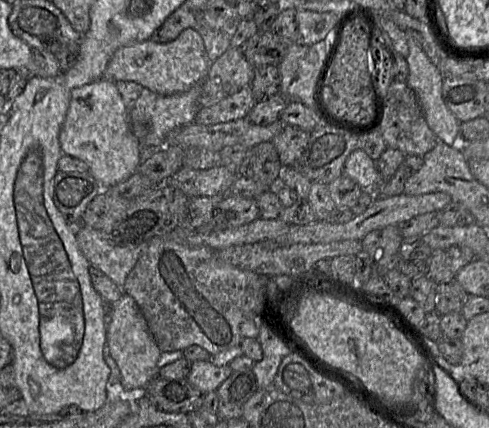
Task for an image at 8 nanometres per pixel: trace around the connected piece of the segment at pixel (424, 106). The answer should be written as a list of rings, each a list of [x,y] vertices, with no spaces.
[[[407,36],[409,54],[406,61],[409,67],[409,74],[406,80],[407,85],[415,92],[425,120],[438,137],[447,145],[458,145],[460,142],[460,124],[452,111],[447,107],[443,98],[444,76],[438,66],[426,55],[421,46],[413,37]]]

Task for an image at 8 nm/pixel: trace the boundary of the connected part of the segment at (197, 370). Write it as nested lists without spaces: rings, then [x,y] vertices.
[[[201,360],[192,362],[186,379],[191,386],[206,394],[216,391],[231,373],[229,365],[215,366],[209,360]]]

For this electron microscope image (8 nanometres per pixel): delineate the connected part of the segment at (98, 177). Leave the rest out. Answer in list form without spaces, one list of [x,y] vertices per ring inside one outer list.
[[[100,79],[74,88],[69,107],[59,132],[61,151],[65,155],[80,159],[88,165],[88,172],[103,188],[110,188],[138,171],[141,146],[130,126],[130,114],[114,82]]]

